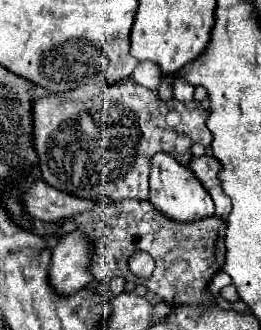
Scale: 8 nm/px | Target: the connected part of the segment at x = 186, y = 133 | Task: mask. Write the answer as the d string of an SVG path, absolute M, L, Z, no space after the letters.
M133 84L109 86L109 90L89 102L69 102L59 96L39 98L33 104L33 146L39 158L43 180L67 194L85 200L125 200L149 196L149 164L157 152L177 154L177 144L211 144L213 136L205 126L209 112L199 102L179 104L179 100L157 100L157 94Z

